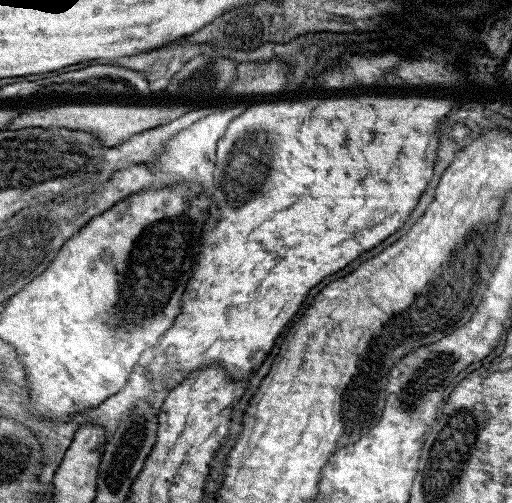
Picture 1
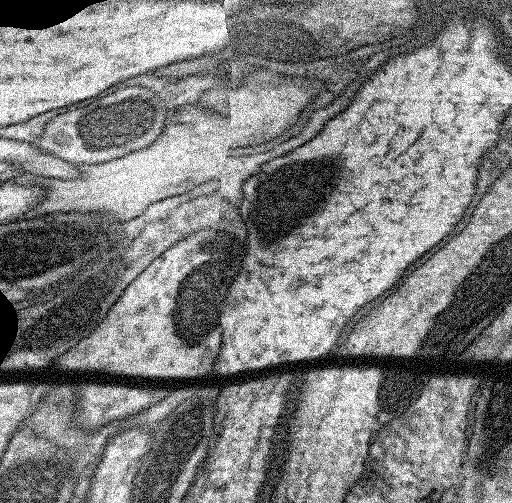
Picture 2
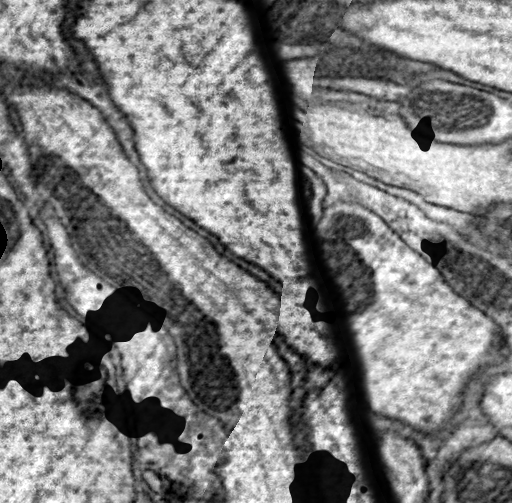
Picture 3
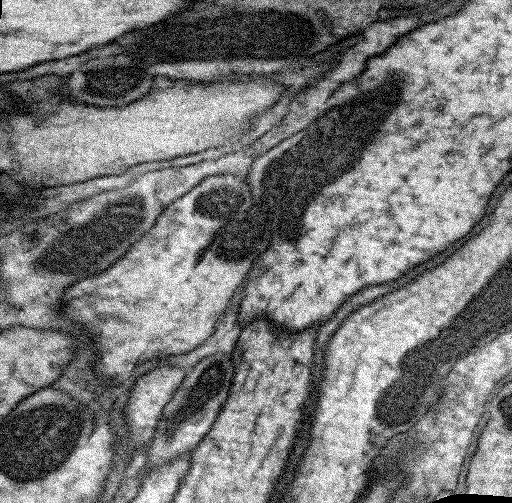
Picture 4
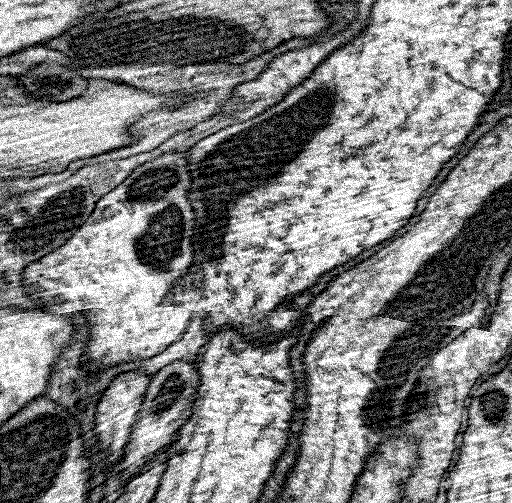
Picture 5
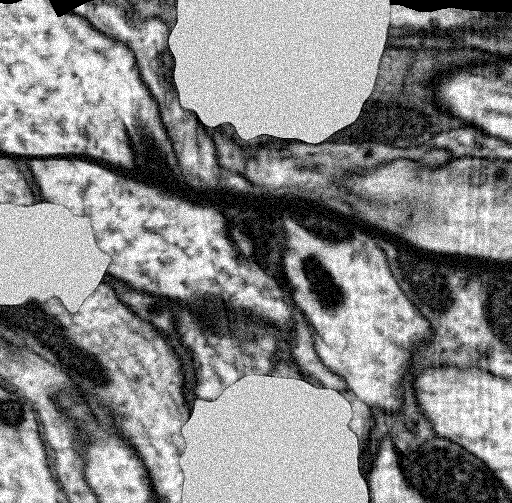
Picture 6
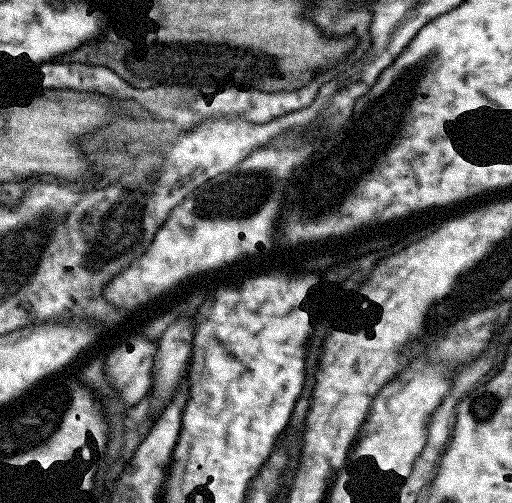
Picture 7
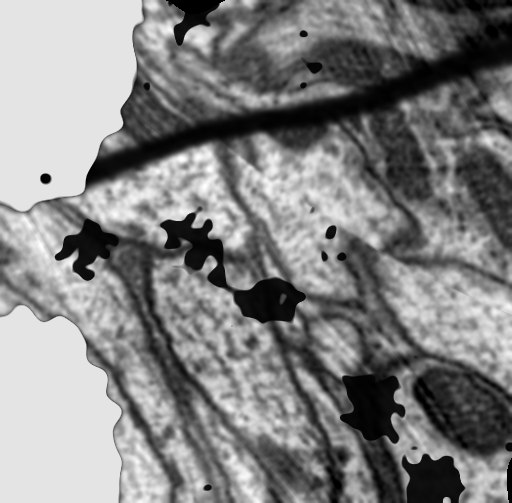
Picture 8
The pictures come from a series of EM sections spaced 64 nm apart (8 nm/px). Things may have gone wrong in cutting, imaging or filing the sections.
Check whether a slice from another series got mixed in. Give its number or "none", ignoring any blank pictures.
none

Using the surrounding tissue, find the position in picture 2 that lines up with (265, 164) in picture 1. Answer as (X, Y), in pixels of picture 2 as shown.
(308, 199)

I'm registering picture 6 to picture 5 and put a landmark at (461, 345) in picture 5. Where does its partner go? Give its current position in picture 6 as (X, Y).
(36, 363)

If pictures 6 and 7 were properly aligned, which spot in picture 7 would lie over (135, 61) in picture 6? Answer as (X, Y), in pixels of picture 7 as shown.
(414, 41)

